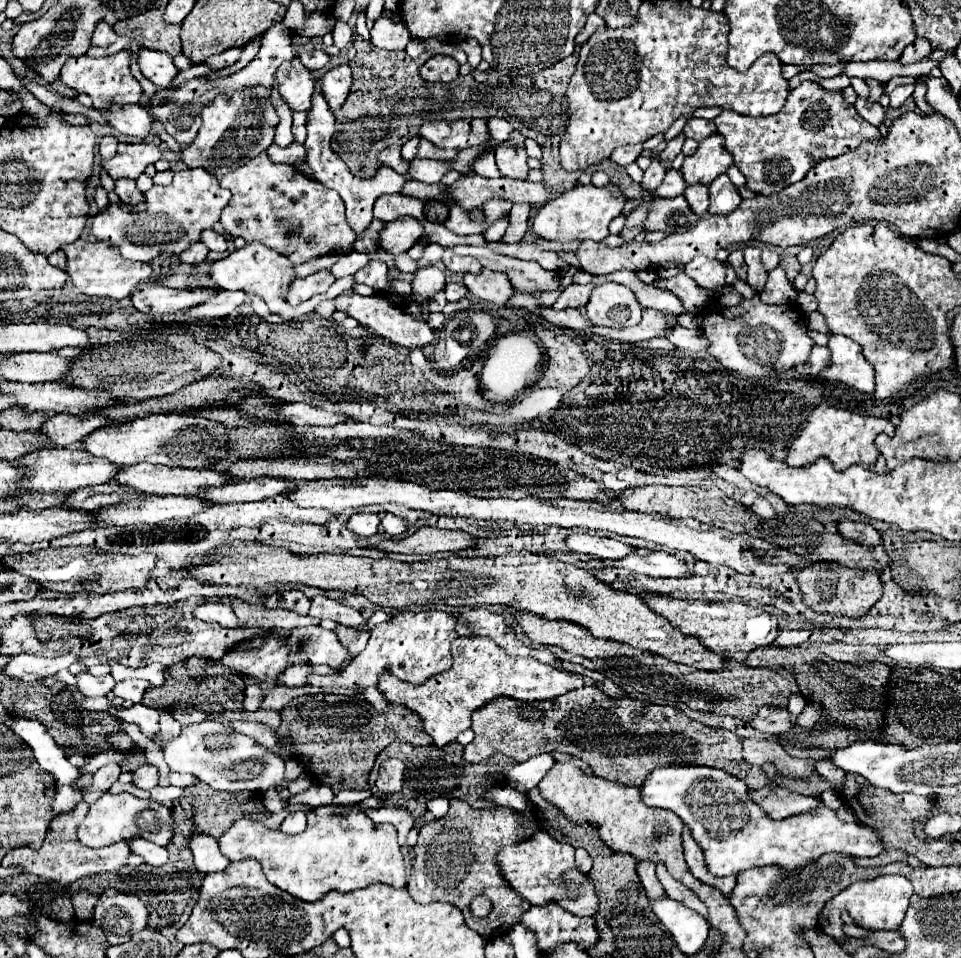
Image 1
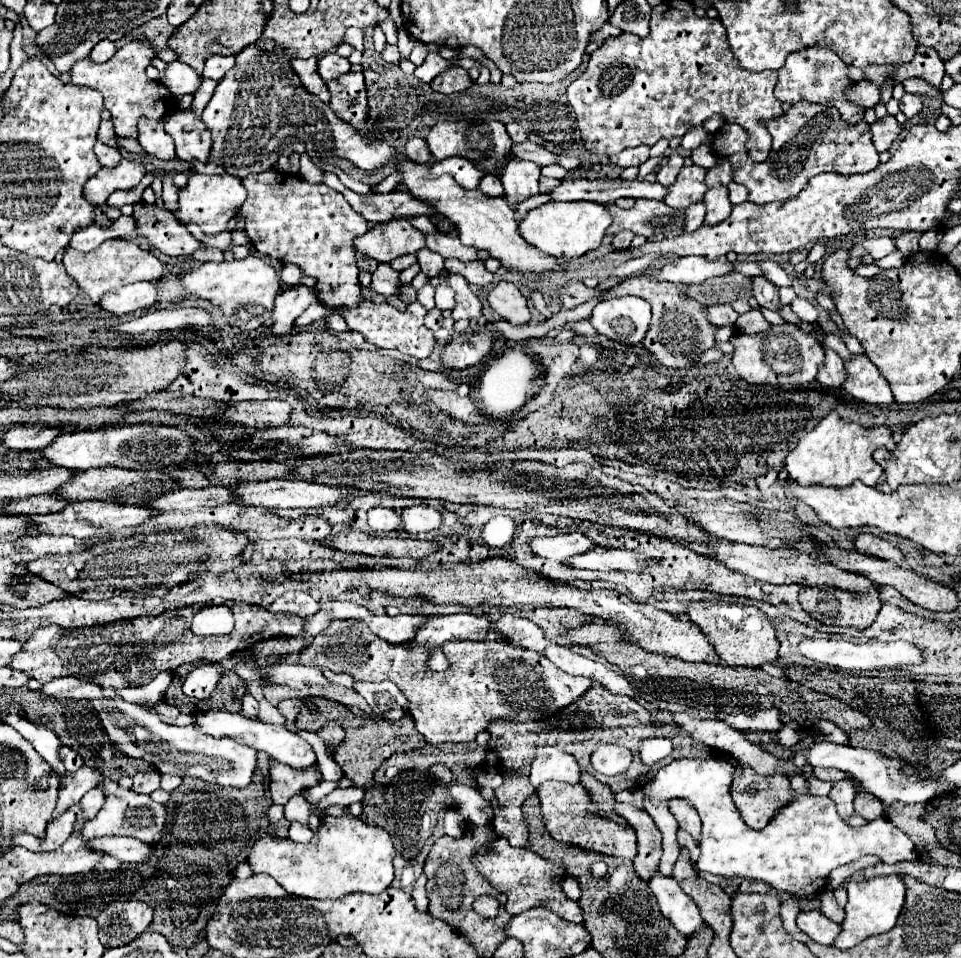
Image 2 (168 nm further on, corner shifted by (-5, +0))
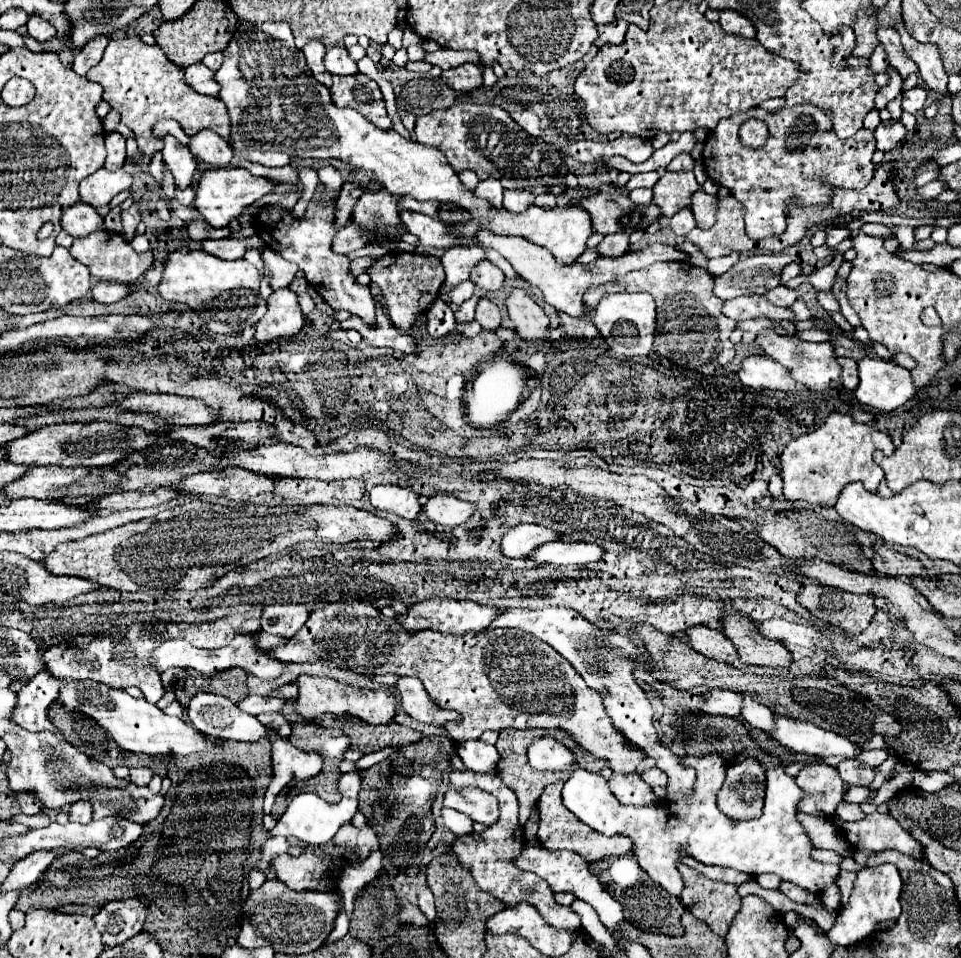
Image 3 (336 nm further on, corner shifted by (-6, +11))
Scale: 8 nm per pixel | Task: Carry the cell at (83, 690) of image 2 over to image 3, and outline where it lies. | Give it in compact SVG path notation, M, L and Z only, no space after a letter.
M39 673L17 693L17 705L13 707L11 721L27 731L45 731L47 709L55 701L63 681L49 673Z

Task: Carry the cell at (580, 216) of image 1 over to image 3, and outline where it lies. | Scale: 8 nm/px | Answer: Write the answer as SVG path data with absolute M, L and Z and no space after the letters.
M531 205L525 213L519 213L519 215L517 213L509 213L509 211L497 211L497 213L493 213L493 217L487 217L485 221L469 219L467 223L449 225L447 233L459 239L457 245L471 247L471 245L479 245L477 233L481 229L489 229L491 233L497 233L497 235L525 237L527 241L535 241L535 245L541 245L541 247L549 249L553 253L553 257L555 257L557 263L573 263L585 251L585 241L591 235L591 217L581 207L541 209L541 207Z

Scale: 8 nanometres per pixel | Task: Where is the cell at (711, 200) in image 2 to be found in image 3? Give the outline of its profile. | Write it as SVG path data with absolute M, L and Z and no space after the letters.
M703 191L693 193L689 209L691 209L691 213L693 213L693 217L695 217L699 229L709 229L709 227L713 227L713 223L715 223L715 213L717 213L715 207L717 207L717 197L715 197L715 195L707 195L707 193L703 193Z

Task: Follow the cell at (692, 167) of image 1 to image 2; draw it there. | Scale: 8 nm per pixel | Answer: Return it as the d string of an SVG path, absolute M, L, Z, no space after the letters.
M692 164L692 166L684 166L676 178L676 182L670 186L668 196L664 198L664 202L672 208L684 210L688 208L692 202L698 202L704 198L704 192L708 190L706 186L706 168Z

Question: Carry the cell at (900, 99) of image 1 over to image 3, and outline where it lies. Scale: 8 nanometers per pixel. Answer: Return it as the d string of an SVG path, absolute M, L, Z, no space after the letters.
M913 87L909 91L903 91L903 111L907 113L917 113L923 109L923 103L927 99L927 91L921 87Z

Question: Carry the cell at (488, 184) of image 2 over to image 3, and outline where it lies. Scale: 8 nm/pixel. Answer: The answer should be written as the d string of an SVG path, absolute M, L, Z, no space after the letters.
M489 177L485 181L479 181L475 193L477 193L477 197L485 197L489 201L489 205L493 205L495 209L503 207L503 187L497 179Z

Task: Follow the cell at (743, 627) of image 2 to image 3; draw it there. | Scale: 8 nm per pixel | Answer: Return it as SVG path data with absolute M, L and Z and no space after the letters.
M727 607L727 615L725 615L725 619L723 619L721 623L723 623L725 635L733 641L735 649L739 651L739 659L741 659L743 663L747 663L747 665L759 665L759 667L775 667L775 669L781 669L781 667L783 667L783 669L789 669L789 667L791 667L791 663L793 663L791 653L789 653L783 645L779 645L777 641L767 641L767 639L763 639L763 637L757 633L757 629L753 627L755 623L753 623L751 619L741 617L737 611L733 611L731 607Z

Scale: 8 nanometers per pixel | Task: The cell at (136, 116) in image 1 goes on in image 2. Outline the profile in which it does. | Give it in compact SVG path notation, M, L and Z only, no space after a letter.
M142 116L138 124L138 142L148 154L154 154L162 160L170 160L176 156L174 142L168 132L164 132L162 120L148 120Z

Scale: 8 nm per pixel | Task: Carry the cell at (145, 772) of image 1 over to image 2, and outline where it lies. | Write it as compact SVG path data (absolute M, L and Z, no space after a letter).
M150 770L150 772L136 774L136 776L134 776L134 786L132 786L134 792L140 792L140 794L152 794L152 792L158 790L158 788L160 788L160 772Z

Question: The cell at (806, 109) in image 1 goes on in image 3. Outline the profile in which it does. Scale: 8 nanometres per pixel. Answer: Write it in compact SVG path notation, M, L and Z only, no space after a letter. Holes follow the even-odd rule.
M797 105L797 107L785 107L777 113L765 111L765 109L749 109L747 113L737 113L729 119L723 119L713 131L709 131L705 139L705 149L703 149L703 167L715 183L721 187L727 187L729 193L745 207L745 227L747 235L751 239L765 239L771 235L781 235L787 229L787 203L797 203L801 207L807 205L829 205L833 197L833 189L863 189L875 171L875 165L871 163L871 157L875 153L875 137L873 131L859 129L853 137L839 139L833 133L831 127L831 115L829 111L821 111L813 105ZM747 119L759 119L767 123L769 127L769 139L767 145L763 147L745 147L739 141L739 127Z

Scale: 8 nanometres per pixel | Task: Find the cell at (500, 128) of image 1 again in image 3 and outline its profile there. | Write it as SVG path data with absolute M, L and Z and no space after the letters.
M519 111L519 113L511 113L511 117L533 137L541 135L541 127L539 127L539 117L531 111Z

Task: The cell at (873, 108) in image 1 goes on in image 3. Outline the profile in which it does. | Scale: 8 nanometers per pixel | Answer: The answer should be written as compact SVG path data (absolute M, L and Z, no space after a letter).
M889 121L889 123L881 123L875 129L875 141L877 141L877 149L879 151L891 151L895 149L903 139L905 139L907 131L903 127L903 123L897 121Z

